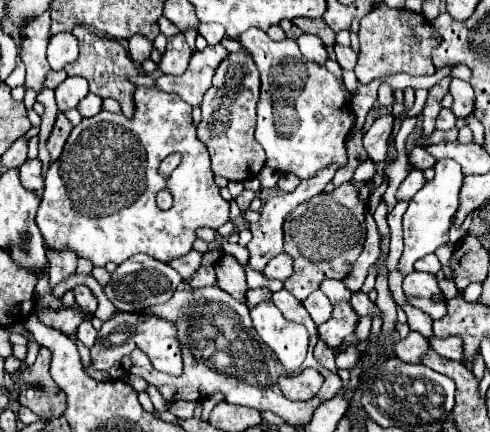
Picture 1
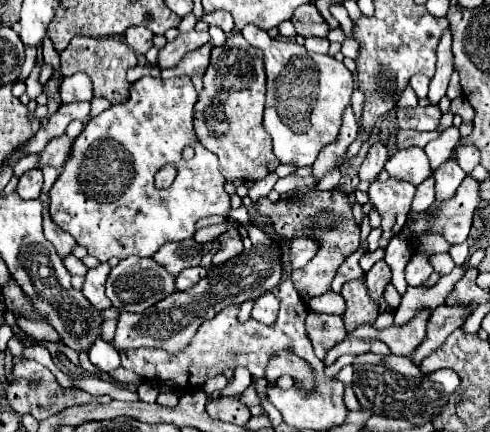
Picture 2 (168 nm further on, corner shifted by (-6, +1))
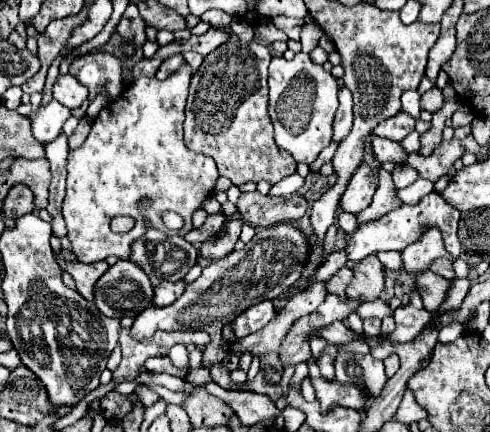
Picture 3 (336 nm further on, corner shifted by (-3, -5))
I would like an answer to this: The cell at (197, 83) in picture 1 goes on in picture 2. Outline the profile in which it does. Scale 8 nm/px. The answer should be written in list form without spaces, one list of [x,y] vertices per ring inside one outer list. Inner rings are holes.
[[[203,45],[191,53],[187,53],[187,57],[183,57],[183,61],[173,67],[173,69],[163,69],[161,77],[169,79],[169,77],[203,77],[203,73],[207,71],[209,59],[211,59],[211,51],[213,45]]]

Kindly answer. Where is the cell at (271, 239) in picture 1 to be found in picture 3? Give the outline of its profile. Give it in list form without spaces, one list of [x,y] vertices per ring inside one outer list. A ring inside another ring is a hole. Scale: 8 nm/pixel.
[[[342,85],[338,89],[338,99],[340,99],[340,107],[334,119],[334,141],[336,143],[340,143],[352,127],[352,93],[348,91],[348,87]]]

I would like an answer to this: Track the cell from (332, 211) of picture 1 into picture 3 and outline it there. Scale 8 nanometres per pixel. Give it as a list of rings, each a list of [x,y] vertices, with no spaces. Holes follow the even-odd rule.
[[[254,191],[254,193],[242,193],[240,199],[236,201],[236,209],[242,215],[242,219],[252,227],[270,227],[282,221],[300,219],[306,213],[308,203],[298,193],[284,197],[270,197]]]

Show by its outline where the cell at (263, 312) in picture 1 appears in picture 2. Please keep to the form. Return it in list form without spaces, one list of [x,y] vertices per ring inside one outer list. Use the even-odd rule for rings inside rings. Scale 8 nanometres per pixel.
[[[265,293],[255,301],[251,317],[271,327],[277,321],[277,313],[279,313],[279,299],[273,293]]]

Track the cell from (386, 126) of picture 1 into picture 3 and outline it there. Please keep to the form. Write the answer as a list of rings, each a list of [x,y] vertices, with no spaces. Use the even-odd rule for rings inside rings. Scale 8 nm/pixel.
[[[364,163],[356,169],[352,179],[348,181],[348,187],[344,195],[340,197],[340,207],[346,213],[360,213],[372,203],[372,195],[376,191],[376,177],[372,169]]]

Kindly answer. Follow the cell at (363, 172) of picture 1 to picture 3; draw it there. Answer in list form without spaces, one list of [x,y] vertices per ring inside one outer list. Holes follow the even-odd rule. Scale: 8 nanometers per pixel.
[[[400,163],[400,165],[396,165],[396,169],[392,171],[392,179],[394,179],[394,185],[396,185],[398,189],[402,189],[402,187],[408,187],[410,183],[414,183],[414,181],[418,179],[418,175],[416,175],[416,171],[414,171],[412,167],[406,167],[404,163]]]

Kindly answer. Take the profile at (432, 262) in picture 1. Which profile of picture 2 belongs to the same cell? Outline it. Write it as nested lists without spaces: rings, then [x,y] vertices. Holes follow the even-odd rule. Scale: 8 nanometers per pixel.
[[[437,253],[437,255],[431,255],[431,257],[429,257],[429,261],[431,261],[433,269],[435,269],[437,273],[441,273],[441,275],[451,273],[451,271],[453,271],[453,267],[455,267],[453,259],[449,257],[449,253]]]

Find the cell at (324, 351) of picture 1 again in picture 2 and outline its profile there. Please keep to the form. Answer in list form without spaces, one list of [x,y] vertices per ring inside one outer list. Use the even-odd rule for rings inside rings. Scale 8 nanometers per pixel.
[[[317,315],[307,317],[307,335],[315,347],[319,359],[325,359],[327,351],[345,339],[345,327],[339,315]]]

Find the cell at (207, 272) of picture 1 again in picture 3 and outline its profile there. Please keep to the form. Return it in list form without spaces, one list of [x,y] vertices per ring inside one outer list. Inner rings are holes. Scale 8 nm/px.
[[[176,281],[176,283],[160,283],[160,285],[154,289],[152,305],[154,305],[154,307],[170,305],[172,301],[176,301],[176,299],[184,293],[184,287],[186,287],[184,281]]]

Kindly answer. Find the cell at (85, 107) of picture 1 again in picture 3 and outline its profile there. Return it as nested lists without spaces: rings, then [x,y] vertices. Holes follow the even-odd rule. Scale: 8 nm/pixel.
[[[54,99],[36,109],[30,123],[32,123],[32,133],[40,143],[48,143],[52,139],[56,139],[56,135],[62,131],[64,121],[70,117],[70,109],[62,107],[60,103],[56,103]]]

